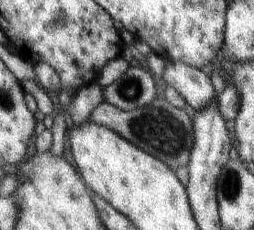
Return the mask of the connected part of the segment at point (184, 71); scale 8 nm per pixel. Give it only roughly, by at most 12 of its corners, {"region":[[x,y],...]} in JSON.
{"region":[[166,61],[163,80],[195,112],[213,102],[208,74]]}

